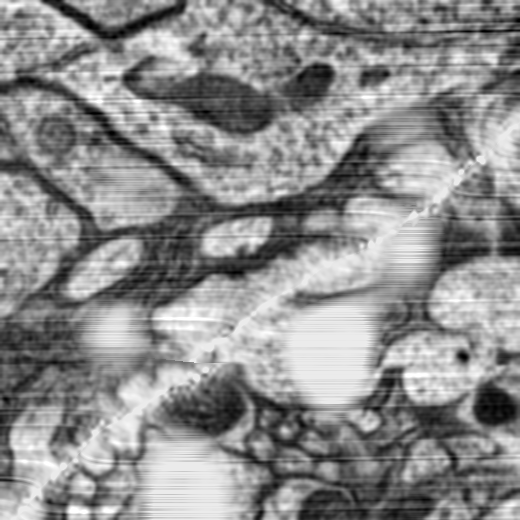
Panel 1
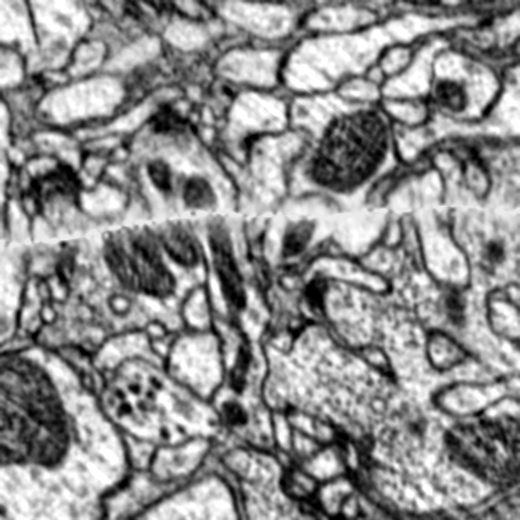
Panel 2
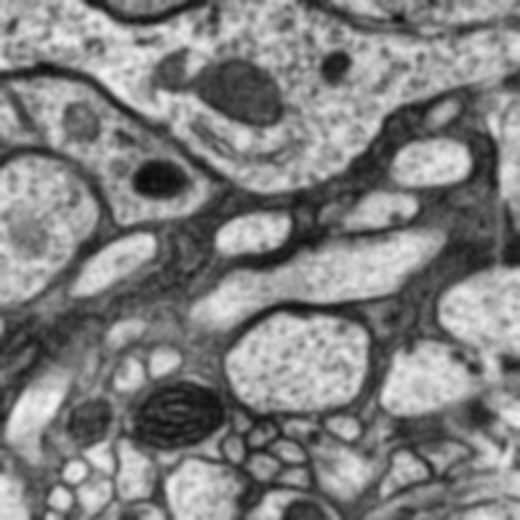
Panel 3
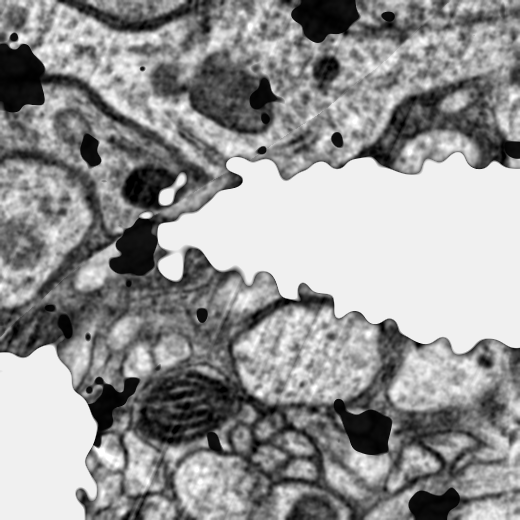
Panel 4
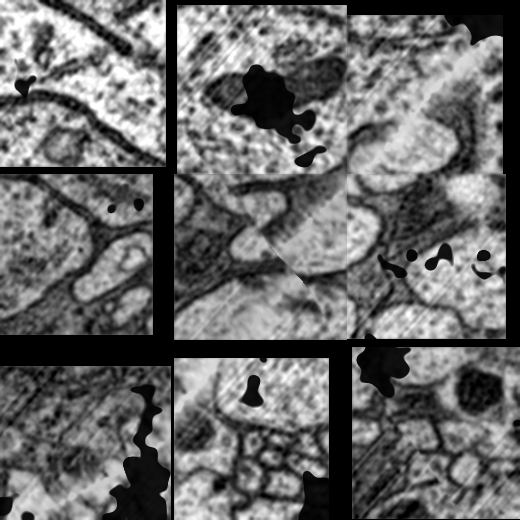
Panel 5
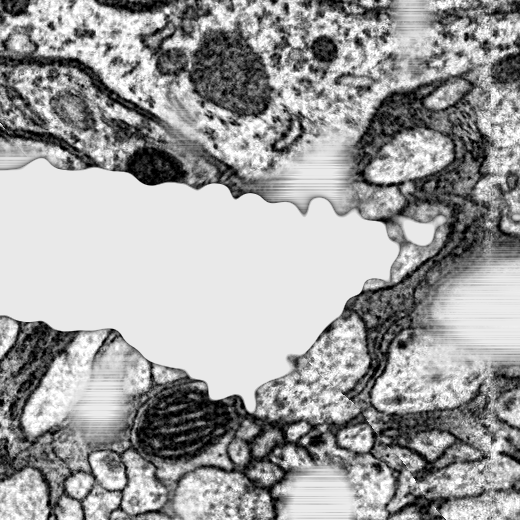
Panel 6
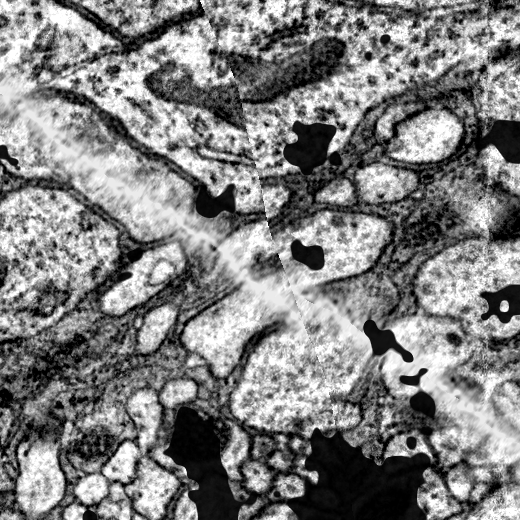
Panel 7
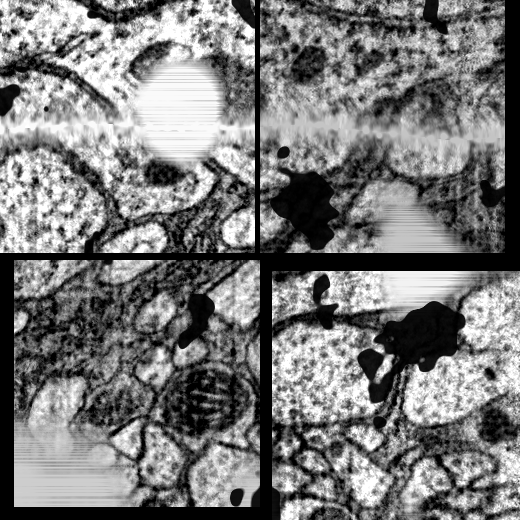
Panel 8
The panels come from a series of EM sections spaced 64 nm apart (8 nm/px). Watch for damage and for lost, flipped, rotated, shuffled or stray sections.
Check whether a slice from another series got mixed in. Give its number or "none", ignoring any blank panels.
2

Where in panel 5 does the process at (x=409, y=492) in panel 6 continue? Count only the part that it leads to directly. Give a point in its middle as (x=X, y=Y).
(x=416, y=435)

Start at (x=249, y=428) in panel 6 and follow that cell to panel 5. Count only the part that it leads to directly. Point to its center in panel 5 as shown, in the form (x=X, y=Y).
(x=253, y=445)

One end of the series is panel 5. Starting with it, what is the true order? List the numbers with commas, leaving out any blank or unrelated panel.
5, 7, 1, 8, 3, 4, 6

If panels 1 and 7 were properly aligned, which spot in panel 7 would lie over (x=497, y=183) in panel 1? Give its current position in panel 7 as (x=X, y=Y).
(x=490, y=169)

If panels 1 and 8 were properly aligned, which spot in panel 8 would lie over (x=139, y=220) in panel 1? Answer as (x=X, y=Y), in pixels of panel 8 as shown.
(x=167, y=206)

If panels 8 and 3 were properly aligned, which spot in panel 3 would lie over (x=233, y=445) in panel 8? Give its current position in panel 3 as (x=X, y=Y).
(x=208, y=458)

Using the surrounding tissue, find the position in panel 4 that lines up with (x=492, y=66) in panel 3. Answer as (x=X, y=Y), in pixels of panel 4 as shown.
(x=501, y=58)

